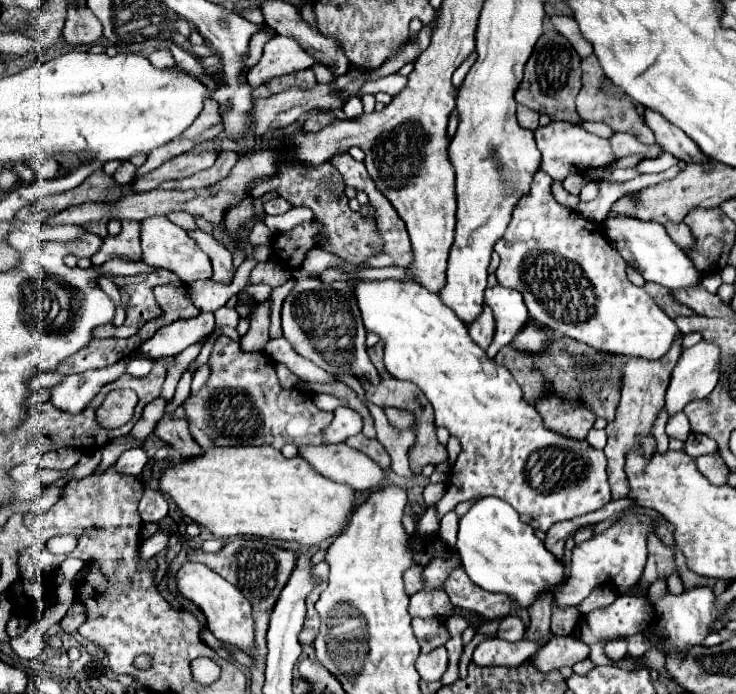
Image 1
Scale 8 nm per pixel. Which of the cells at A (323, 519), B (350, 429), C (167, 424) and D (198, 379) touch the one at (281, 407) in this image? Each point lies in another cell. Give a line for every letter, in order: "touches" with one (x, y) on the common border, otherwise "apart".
A: touches (242, 446)
B: touches (325, 427)
C: touches (192, 436)
D: touches (205, 381)

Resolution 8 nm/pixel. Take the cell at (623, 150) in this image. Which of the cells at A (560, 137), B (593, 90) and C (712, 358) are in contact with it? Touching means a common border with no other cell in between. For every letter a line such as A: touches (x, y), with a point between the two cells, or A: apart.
A: touches (611, 149)
B: touches (636, 138)
C: apart

